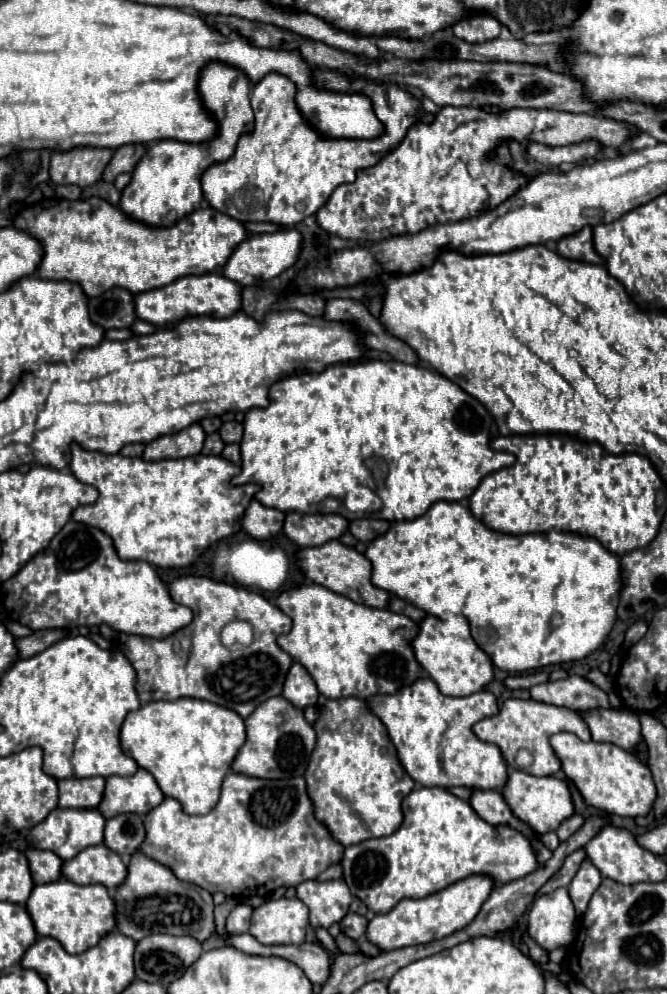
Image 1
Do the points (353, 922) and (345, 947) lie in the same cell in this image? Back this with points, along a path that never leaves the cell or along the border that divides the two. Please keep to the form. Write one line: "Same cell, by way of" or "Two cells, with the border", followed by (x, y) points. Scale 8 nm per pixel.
Two cells, with the border (341, 933), (347, 935), (349, 938), (356, 941)

